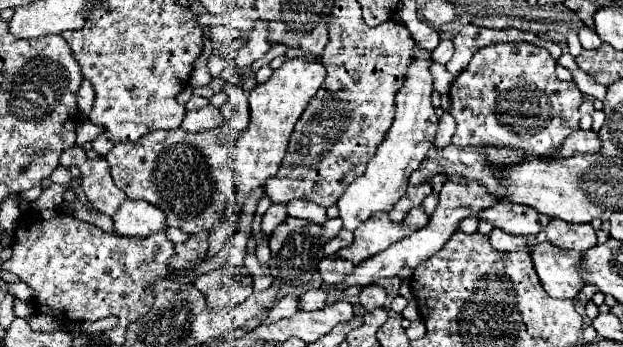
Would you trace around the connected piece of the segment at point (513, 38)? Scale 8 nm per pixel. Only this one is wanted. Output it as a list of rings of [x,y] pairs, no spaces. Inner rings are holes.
[[[466,26],[462,28],[456,38],[452,40],[456,46],[456,52],[452,56],[452,60],[446,64],[446,70],[452,76],[458,76],[464,66],[470,62],[472,54],[486,46],[486,44],[494,44],[494,42],[528,42],[540,47],[546,48],[554,60],[558,60],[562,56],[562,48],[552,41],[544,41],[531,32],[522,32],[516,28],[508,28],[504,30],[495,30],[482,28],[480,26]]]

